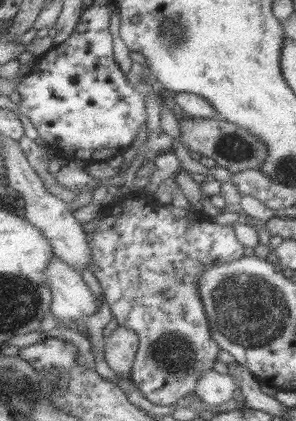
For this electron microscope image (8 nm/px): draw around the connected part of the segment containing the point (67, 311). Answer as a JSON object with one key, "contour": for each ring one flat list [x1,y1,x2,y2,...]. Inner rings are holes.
{"contour":[[54,255,44,274,53,293,49,310,56,319,85,321,98,311,98,299,92,289,86,285,80,272,61,257]]}

